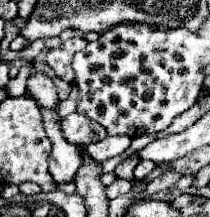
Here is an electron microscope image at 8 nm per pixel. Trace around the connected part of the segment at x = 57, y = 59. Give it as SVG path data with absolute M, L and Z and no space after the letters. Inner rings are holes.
M75 37L75 39L69 39L65 43L61 43L59 47L55 49L49 49L45 59L47 59L47 65L55 71L55 75L67 83L71 83L73 79L73 69L71 69L71 59L77 51L81 51L85 47L85 39L81 37Z

